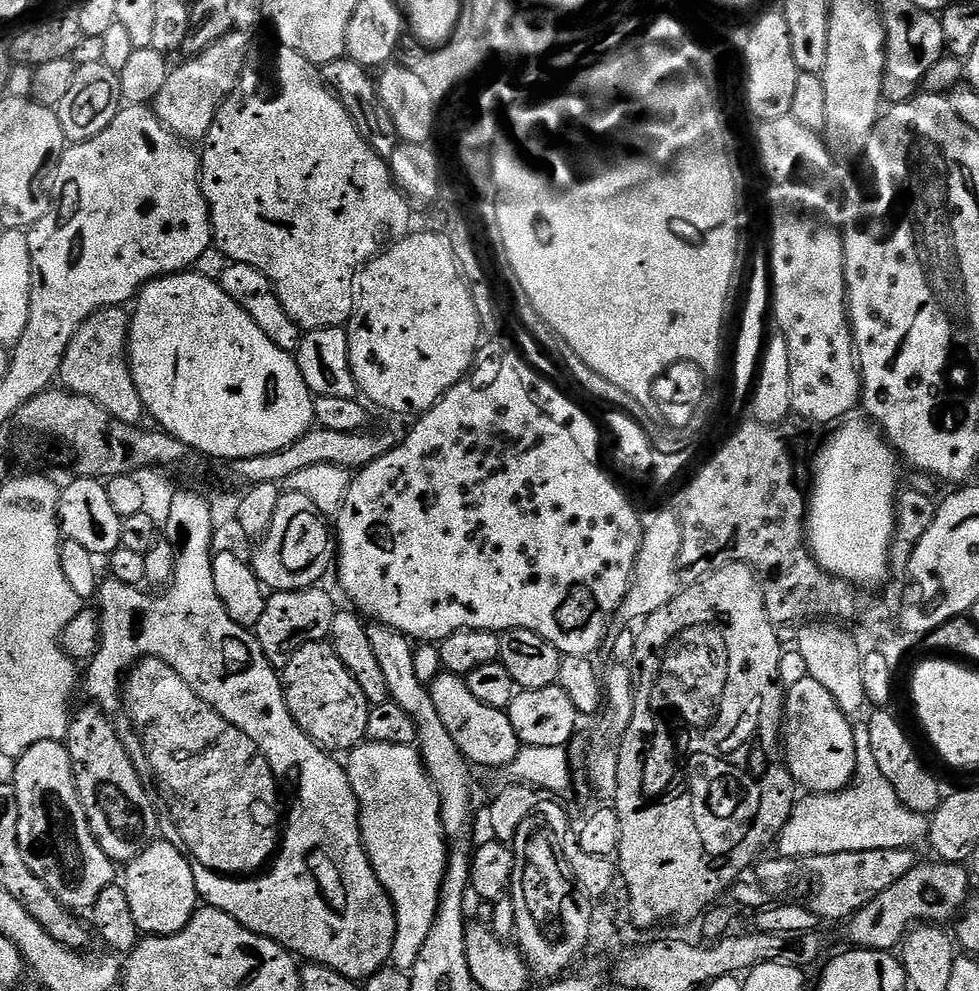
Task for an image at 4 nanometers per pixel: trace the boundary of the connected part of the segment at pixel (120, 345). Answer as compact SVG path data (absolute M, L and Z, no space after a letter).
M123 307L103 308L101 312L95 312L83 326L74 334L74 338L70 342L70 346L66 350L66 354L62 358L62 366L58 377L61 384L71 395L85 396L94 402L98 402L98 406L102 406L102 410L106 410L114 418L118 418L118 422L126 422L127 424L139 425L140 419L145 419L146 413L144 403L138 394L138 386L134 386L134 378L132 377L132 367L128 364L128 325L130 323L129 313Z

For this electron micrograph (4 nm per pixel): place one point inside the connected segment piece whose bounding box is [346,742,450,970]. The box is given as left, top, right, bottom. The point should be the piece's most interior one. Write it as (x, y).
(400, 827)

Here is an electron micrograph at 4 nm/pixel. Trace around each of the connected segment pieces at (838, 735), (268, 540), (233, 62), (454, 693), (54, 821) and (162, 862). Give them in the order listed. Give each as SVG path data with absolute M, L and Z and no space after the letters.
M807 679L787 689L782 721L782 755L789 774L805 793L833 794L852 784L856 775L852 726L853 721L836 705L835 698L821 682Z
M285 491L280 497L278 506L274 510L274 522L270 522L270 530L259 541L260 549L257 550L253 556L250 556L250 563L253 570L256 572L256 577L260 579L260 583L264 585L265 589L272 592L301 592L304 588L310 588L321 583L323 578L334 564L334 532L330 527L329 521L321 516L318 506L314 506L314 502L310 502L310 498L306 498L306 494L298 494L297 492Z
M247 31L227 32L197 56L184 58L177 68L175 65L169 71L166 86L162 86L162 94L158 94L154 102L154 111L158 119L181 140L202 142L206 139L221 104L237 91L240 78L249 63L251 38Z
M451 674L437 676L430 691L434 698L434 707L438 709L438 718L442 718L442 726L446 726L450 738L454 738L454 746L458 746L469 765L477 769L507 769L512 765L522 745L505 709L478 702L478 698L470 694L467 679Z
M42 741L30 746L15 761L16 773L10 777L18 798L18 846L26 866L50 890L50 894L69 910L84 908L91 910L102 890L106 890L117 879L117 865L98 846L88 825L80 795L76 789L76 775L67 747L56 741Z
M157 839L138 858L132 860L122 872L122 886L126 890L126 898L130 901L130 914L134 914L136 927L145 937L176 936L189 924L198 911L198 897L194 870L190 870L190 862L167 840Z

